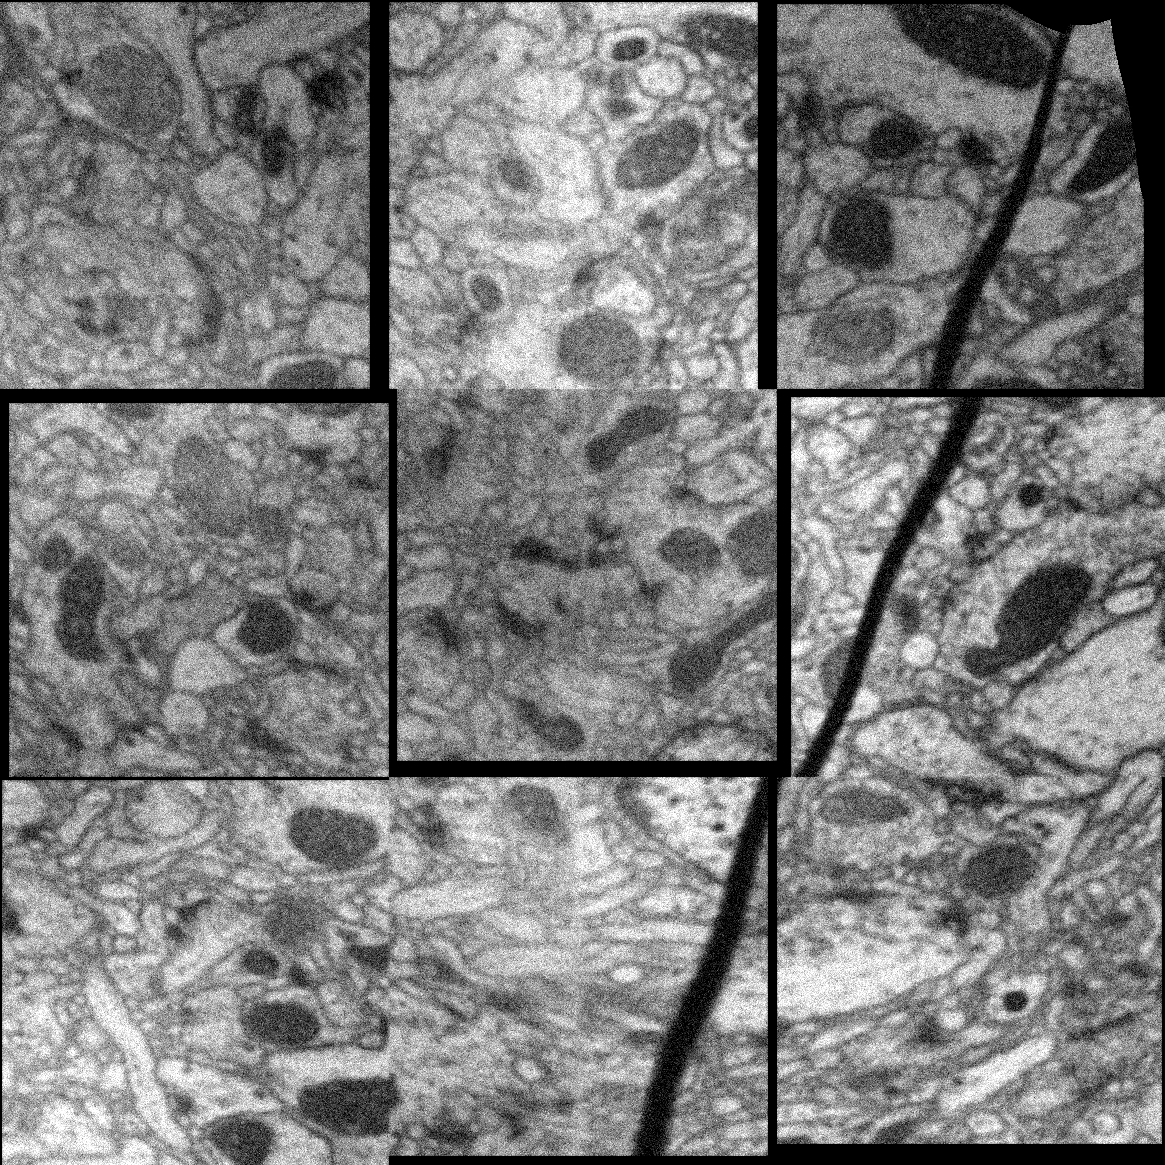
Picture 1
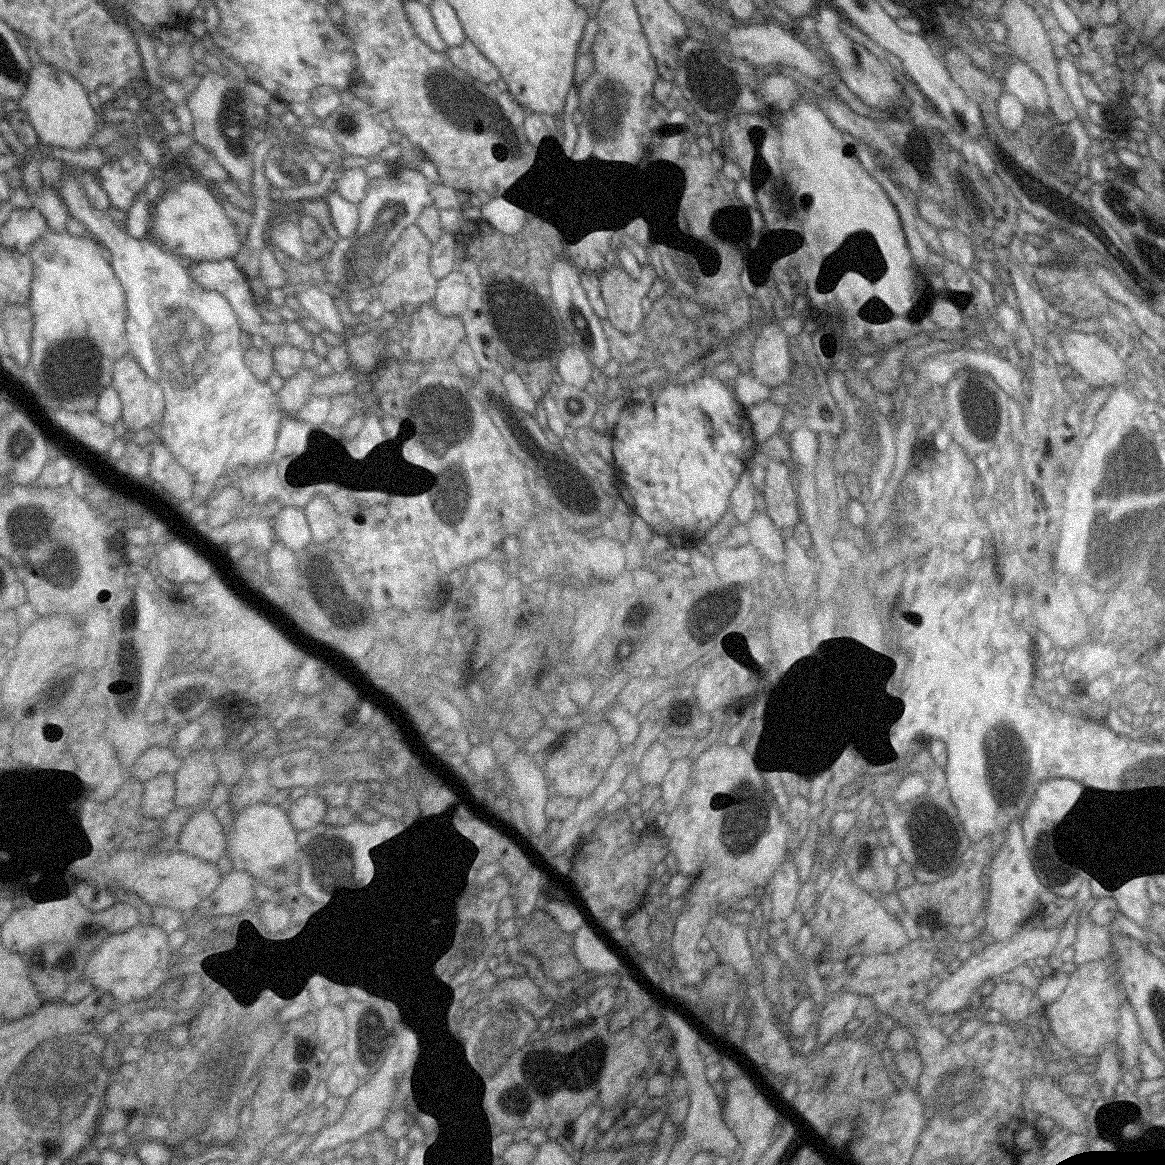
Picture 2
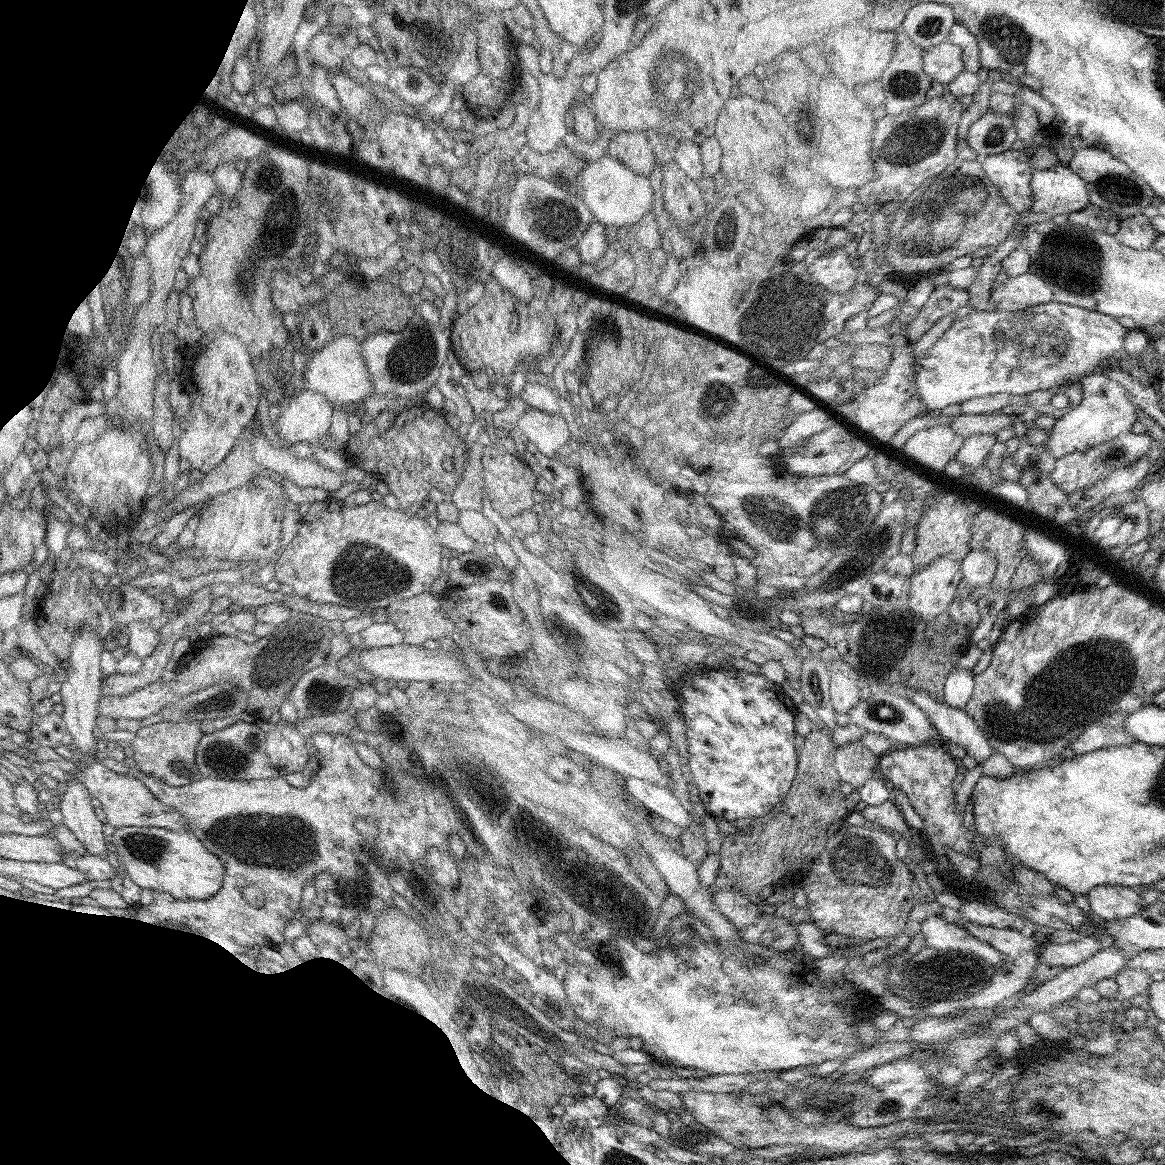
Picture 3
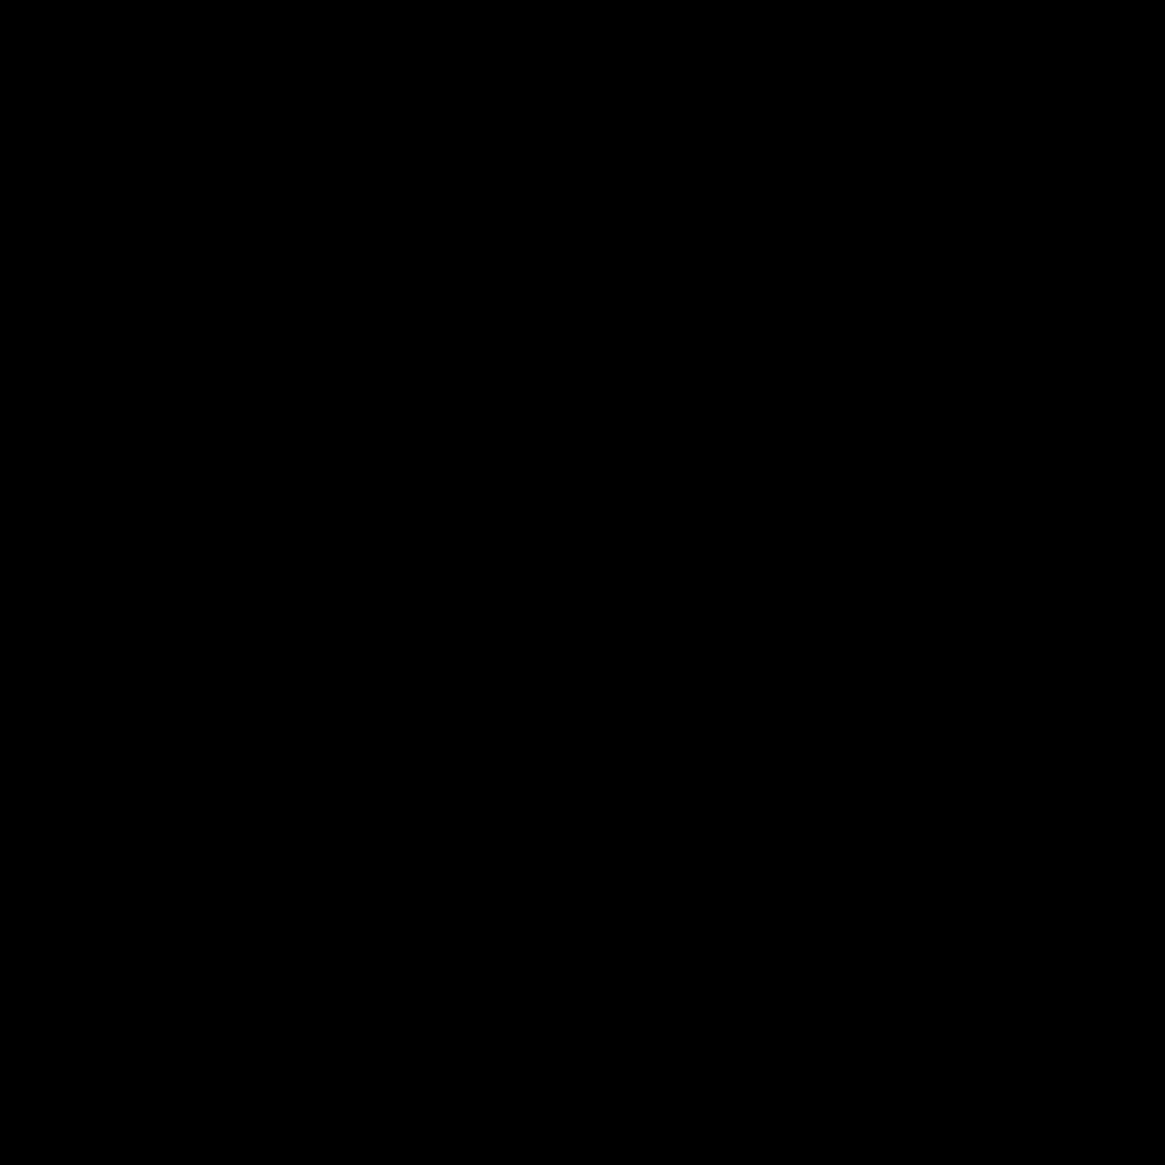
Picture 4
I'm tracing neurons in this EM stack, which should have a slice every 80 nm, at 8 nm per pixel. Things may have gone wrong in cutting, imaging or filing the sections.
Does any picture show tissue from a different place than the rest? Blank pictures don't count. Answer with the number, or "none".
none

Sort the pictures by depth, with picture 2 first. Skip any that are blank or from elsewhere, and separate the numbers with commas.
2, 1, 3

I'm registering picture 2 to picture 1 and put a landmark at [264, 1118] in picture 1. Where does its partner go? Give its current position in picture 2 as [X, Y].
[1032, 844]

